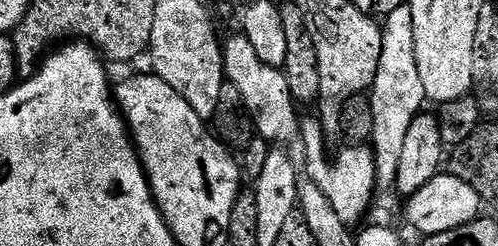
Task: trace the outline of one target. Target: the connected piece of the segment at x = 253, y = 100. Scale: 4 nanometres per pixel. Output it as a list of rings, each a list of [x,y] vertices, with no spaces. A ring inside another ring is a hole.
[[[241,34],[225,37],[222,44],[222,71],[225,79],[236,90],[240,90],[240,98],[246,111],[254,121],[254,130],[274,146],[291,146],[300,140],[300,113],[298,114],[294,95],[288,90],[288,82],[283,69],[268,66],[262,61],[252,47],[252,42]]]

